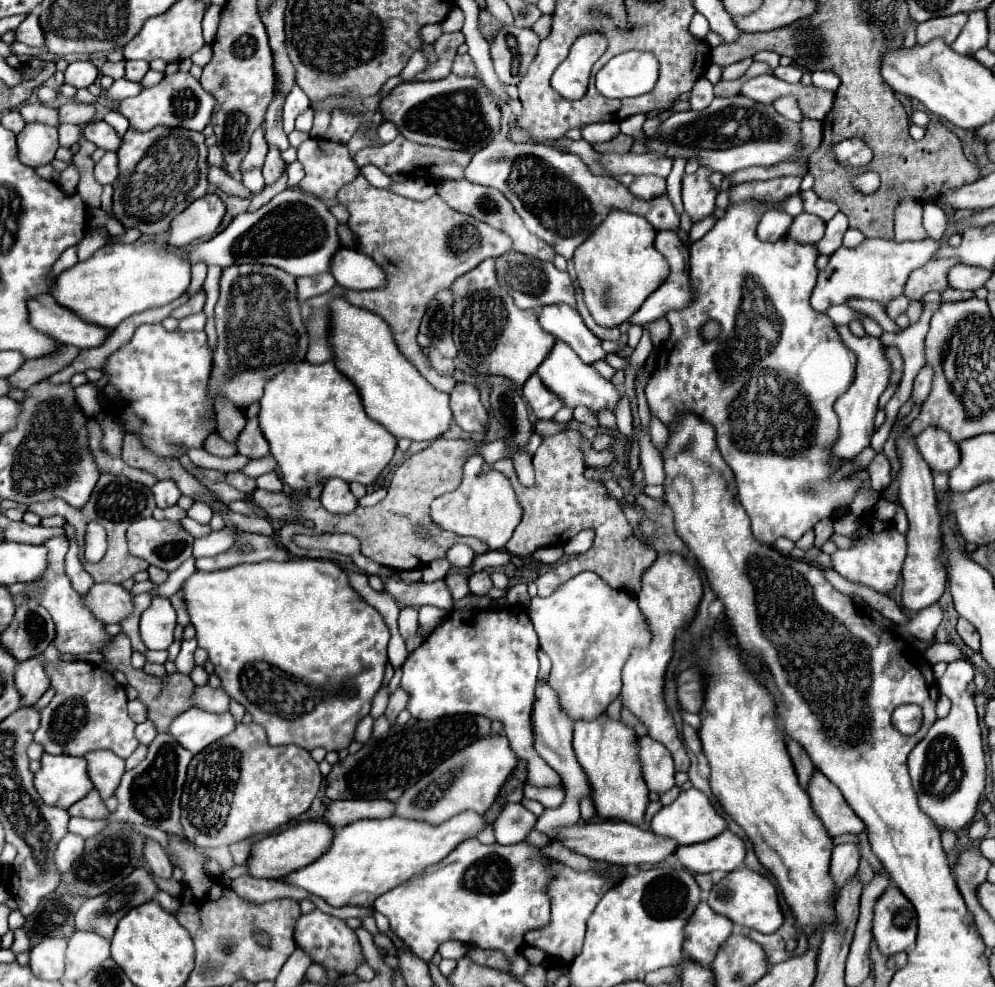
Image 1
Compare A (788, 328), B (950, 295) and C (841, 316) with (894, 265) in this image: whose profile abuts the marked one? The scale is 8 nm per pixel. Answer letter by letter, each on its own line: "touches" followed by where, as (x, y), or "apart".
A: touches (811, 294)
B: apart
C: touches (834, 304)

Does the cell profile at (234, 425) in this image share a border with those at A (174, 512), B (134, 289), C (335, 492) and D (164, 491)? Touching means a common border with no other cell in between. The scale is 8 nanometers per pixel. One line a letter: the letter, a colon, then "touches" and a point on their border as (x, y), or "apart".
A: apart
B: apart
C: apart
D: apart

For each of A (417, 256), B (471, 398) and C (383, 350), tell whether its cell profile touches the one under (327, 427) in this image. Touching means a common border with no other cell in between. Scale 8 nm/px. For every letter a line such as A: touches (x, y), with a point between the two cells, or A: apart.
A: touches (318, 363)
B: apart
C: touches (362, 403)

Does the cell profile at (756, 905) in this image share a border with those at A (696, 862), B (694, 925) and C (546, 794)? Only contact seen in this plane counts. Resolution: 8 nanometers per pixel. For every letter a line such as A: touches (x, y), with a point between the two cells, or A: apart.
A: touches (733, 870)
B: touches (719, 913)
C: apart

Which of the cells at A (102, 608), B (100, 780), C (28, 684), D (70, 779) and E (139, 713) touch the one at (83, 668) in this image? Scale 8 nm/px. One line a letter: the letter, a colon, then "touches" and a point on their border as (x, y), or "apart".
A: apart
B: touches (105, 749)
C: touches (47, 672)
D: touches (64, 753)
E: touches (129, 714)

